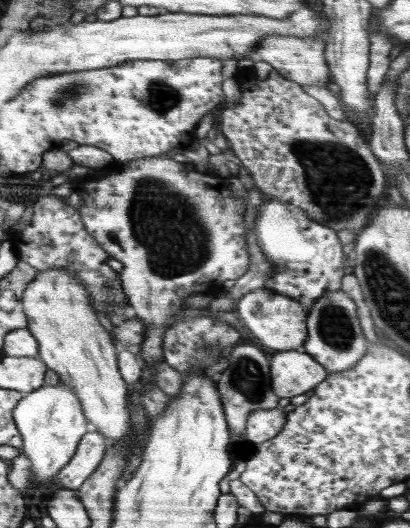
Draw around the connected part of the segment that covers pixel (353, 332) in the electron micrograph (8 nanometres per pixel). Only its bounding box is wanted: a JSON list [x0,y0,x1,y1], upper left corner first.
[301,288,368,372]

